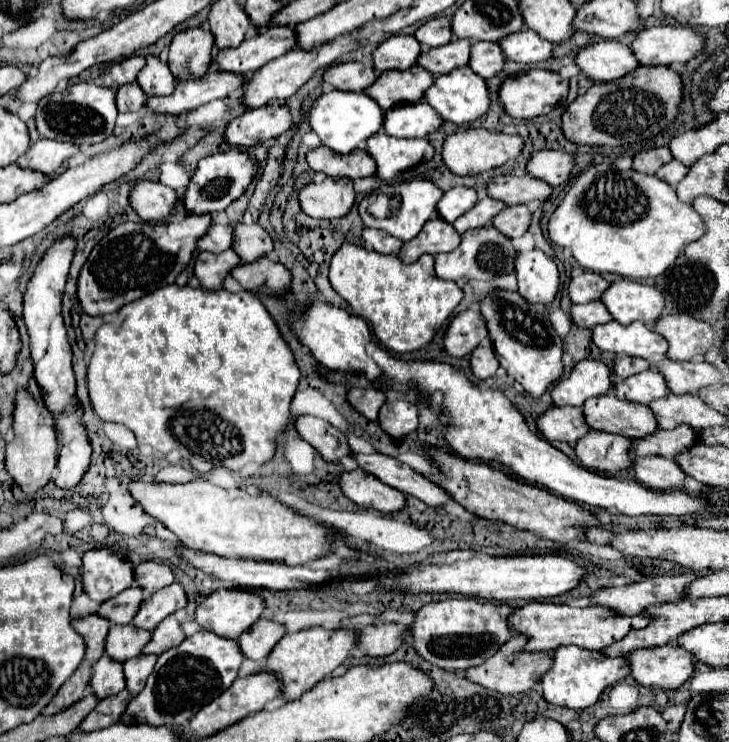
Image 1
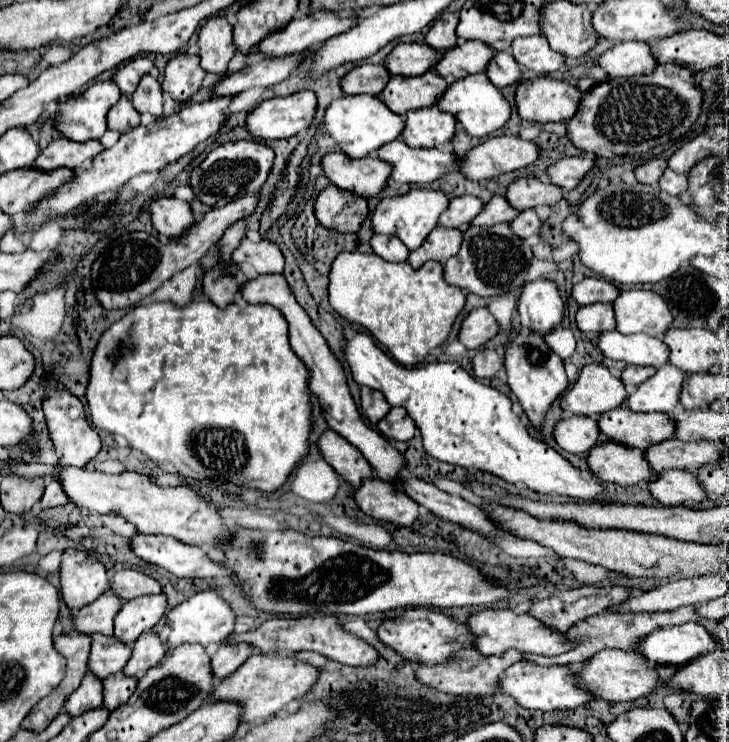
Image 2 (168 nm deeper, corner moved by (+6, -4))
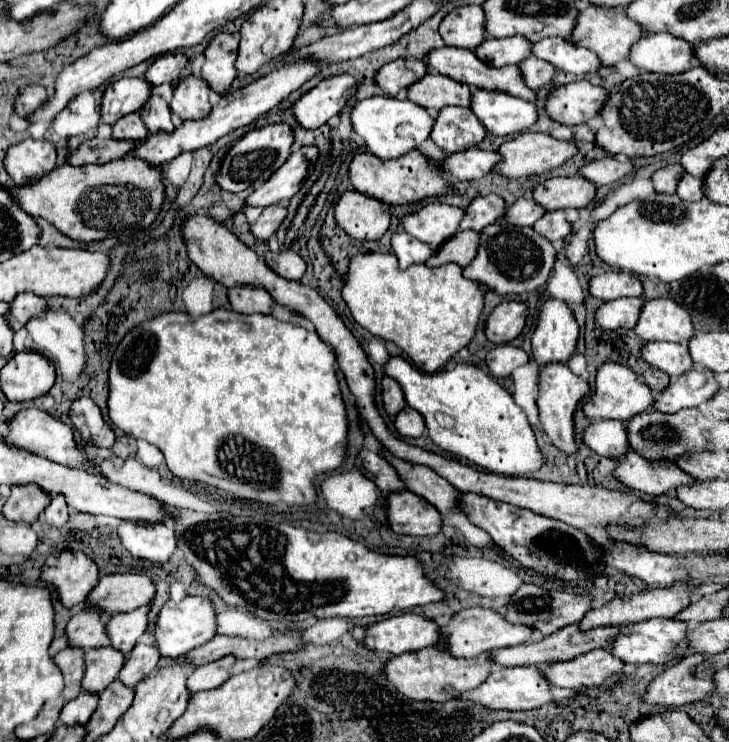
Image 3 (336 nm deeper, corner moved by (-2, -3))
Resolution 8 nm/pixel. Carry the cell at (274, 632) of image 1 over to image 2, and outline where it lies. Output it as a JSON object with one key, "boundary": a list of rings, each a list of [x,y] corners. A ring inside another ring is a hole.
{"boundary":[[[222,644],[212,656],[212,670],[216,678],[224,678],[236,672],[252,652],[254,648],[248,648],[248,644]]]}

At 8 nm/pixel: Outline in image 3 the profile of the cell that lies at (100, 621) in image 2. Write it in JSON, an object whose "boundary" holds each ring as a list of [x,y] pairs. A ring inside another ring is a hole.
{"boundary":[[[82,609],[80,613],[76,613],[66,625],[66,637],[70,647],[96,649],[110,645],[102,617],[94,609]]]}

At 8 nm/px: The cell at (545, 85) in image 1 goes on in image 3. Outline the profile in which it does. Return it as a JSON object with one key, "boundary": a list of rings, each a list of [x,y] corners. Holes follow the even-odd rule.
{"boundary":[[[576,81],[570,85],[554,87],[546,101],[546,111],[562,125],[582,125],[596,117],[606,101],[608,91],[604,87],[596,87],[590,81]]]}

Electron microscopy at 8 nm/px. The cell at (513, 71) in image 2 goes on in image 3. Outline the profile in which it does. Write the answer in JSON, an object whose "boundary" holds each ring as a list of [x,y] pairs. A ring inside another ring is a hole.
{"boundary":[[[528,57],[520,63],[524,81],[530,89],[540,89],[544,85],[550,85],[554,75],[556,75],[556,67],[552,67],[552,63],[536,59],[536,57]]]}

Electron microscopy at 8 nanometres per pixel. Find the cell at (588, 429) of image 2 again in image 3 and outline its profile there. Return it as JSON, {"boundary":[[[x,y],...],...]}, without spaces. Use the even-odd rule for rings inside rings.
{"boundary":[[[594,421],[584,431],[584,443],[598,455],[620,459],[630,451],[626,425],[620,421]]]}

